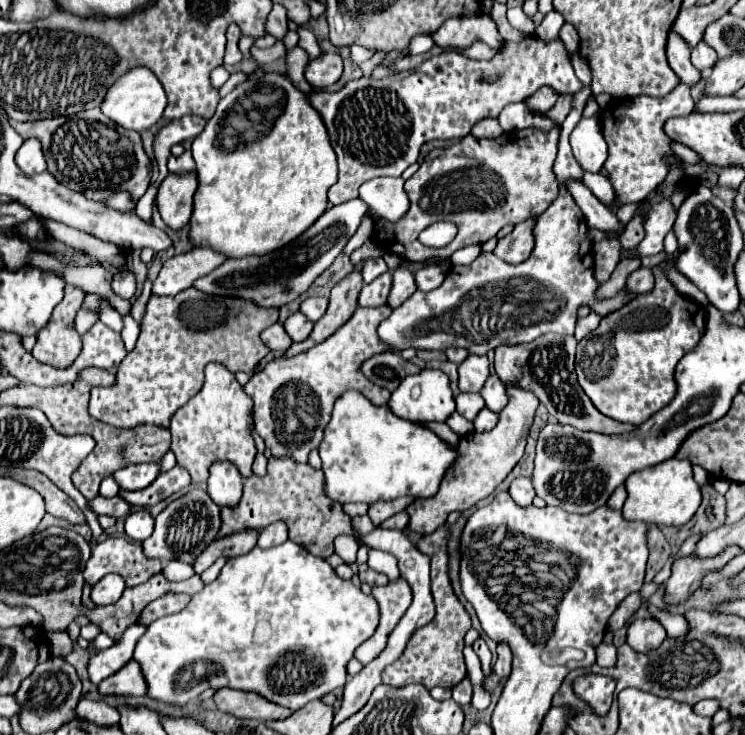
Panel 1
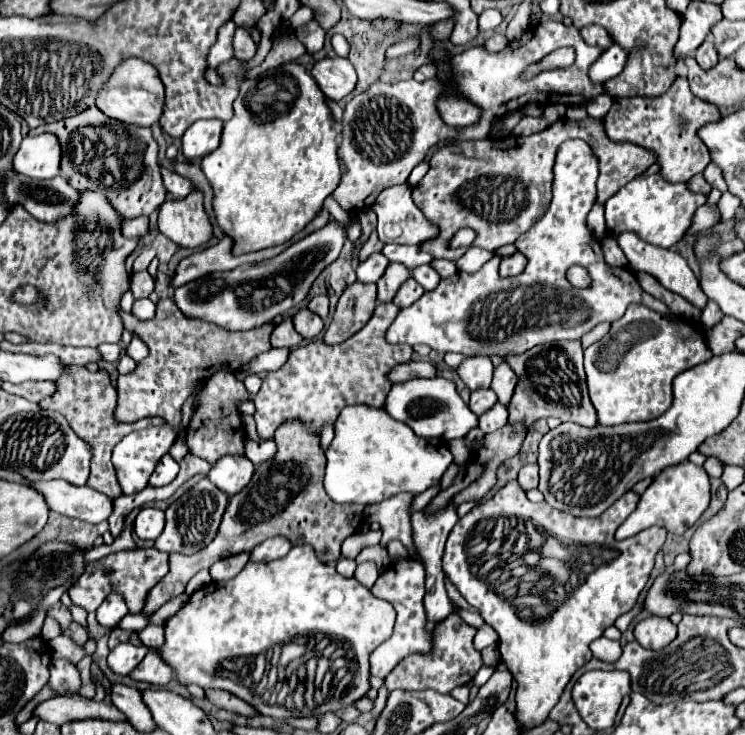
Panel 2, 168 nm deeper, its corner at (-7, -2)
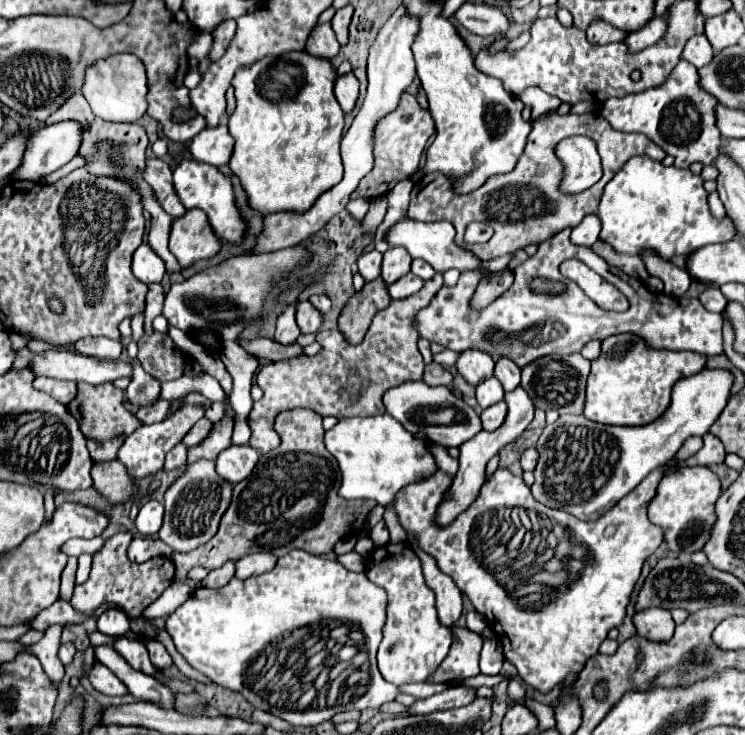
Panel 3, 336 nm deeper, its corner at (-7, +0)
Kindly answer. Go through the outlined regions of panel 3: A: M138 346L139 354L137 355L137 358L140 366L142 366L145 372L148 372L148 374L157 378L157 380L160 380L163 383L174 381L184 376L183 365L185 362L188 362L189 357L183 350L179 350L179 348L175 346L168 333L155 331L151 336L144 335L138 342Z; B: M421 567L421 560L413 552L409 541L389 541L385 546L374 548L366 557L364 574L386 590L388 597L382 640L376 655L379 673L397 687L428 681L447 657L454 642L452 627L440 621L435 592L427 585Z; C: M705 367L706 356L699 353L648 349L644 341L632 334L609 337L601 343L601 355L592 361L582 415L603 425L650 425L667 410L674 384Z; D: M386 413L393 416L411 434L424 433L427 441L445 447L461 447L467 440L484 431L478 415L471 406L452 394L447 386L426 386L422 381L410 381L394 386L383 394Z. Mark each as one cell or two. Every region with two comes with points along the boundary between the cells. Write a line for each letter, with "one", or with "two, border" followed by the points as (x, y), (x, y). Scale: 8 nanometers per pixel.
A: one
B: one
C: one
D: one

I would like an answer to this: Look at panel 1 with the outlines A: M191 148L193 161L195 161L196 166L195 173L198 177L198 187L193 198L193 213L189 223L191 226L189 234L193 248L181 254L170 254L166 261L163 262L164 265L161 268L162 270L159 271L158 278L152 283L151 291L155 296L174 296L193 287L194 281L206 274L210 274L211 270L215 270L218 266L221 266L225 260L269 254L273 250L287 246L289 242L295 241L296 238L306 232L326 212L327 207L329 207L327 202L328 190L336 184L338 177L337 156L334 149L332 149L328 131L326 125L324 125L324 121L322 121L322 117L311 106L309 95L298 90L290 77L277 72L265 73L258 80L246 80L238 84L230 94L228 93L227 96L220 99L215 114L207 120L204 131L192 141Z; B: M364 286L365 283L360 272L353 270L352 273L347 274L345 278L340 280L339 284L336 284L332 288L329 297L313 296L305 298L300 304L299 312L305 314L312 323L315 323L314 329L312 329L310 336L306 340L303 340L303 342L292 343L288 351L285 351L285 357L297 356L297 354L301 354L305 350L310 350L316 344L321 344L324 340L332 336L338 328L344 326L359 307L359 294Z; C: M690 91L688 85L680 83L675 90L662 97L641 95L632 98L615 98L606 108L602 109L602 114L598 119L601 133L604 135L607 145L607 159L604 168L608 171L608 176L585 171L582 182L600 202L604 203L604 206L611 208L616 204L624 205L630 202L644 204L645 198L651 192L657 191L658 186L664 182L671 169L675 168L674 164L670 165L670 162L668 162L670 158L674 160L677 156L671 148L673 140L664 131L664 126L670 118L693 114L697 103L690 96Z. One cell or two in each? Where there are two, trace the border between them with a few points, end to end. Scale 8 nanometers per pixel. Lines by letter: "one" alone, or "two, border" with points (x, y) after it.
A: two, border (193, 247), (196, 245), (210, 247), (229, 258)
B: two, border (329, 297), (325, 312), (314, 322)
C: two, border (607, 177), (614, 189), (615, 201), (617, 203)

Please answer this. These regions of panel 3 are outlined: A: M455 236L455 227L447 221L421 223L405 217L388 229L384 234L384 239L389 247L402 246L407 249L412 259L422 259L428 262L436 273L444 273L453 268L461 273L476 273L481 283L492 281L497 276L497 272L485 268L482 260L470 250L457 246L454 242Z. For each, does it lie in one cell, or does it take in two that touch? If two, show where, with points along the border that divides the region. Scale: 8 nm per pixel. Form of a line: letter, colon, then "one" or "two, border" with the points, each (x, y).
A: one

